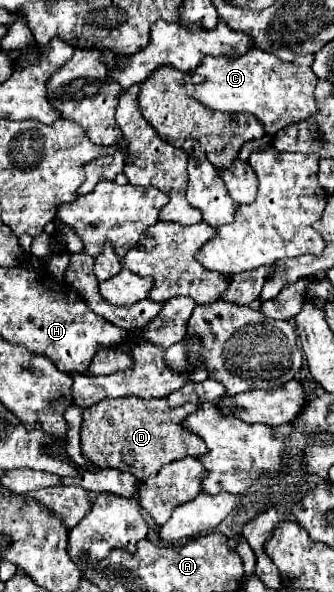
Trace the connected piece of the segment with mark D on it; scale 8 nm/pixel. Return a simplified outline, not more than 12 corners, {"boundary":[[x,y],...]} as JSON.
{"boundary":[[105,398],[83,410],[81,454],[147,480],[207,452],[195,404]]}

